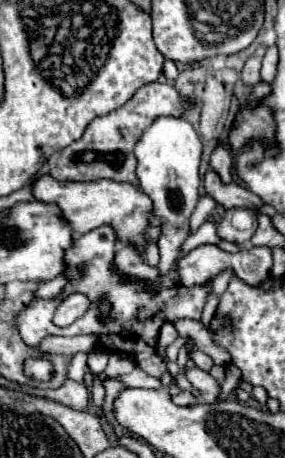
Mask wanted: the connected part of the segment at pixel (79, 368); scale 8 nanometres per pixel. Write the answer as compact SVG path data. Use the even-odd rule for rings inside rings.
M77 353L71 357L67 365L67 377L73 381L84 382L84 353Z

